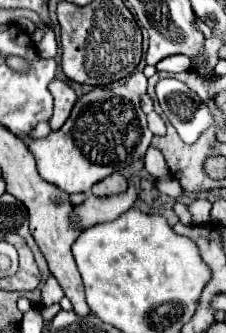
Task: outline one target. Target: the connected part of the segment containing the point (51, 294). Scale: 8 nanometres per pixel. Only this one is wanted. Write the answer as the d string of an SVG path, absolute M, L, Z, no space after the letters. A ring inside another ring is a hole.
M48 276L48 280L42 286L42 302L54 304L54 302L60 302L62 296L64 296L64 292L62 292L60 284L54 280L54 276Z

